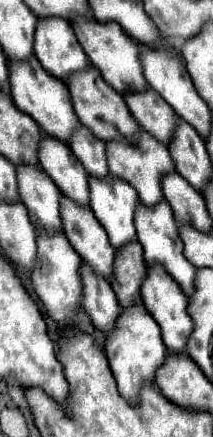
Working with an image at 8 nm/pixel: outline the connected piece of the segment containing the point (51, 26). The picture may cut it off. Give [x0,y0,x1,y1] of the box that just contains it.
[35,19,89,81]

